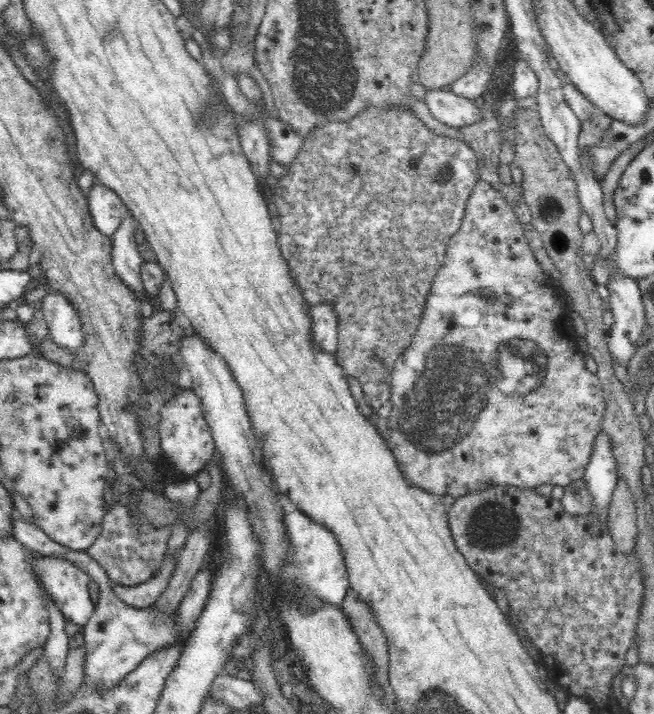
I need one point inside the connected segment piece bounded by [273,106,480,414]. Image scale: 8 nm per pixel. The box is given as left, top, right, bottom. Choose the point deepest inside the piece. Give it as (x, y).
(367, 207)

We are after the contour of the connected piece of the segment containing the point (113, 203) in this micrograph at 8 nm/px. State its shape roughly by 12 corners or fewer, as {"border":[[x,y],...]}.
{"border":[[97,182],[87,195],[96,228],[112,236],[122,222],[121,198]]}

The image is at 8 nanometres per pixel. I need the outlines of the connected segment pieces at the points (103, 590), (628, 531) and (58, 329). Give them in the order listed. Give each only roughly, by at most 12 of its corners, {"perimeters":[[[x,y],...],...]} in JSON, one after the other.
{"perimeters":[[[14,510],[16,540],[86,571],[100,599],[84,626],[84,683],[117,685],[180,642],[177,614],[118,598],[87,551],[52,540]],[[619,477],[607,527],[620,553],[634,551],[635,500]],[[58,290],[41,309],[54,342],[76,354],[85,334],[74,305]]]}

